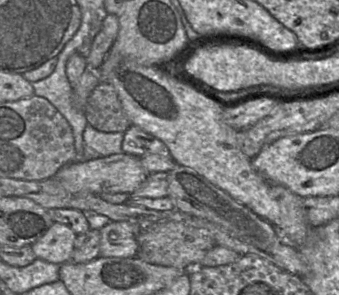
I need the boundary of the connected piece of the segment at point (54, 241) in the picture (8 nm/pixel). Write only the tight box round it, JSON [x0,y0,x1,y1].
[30,222,76,265]

